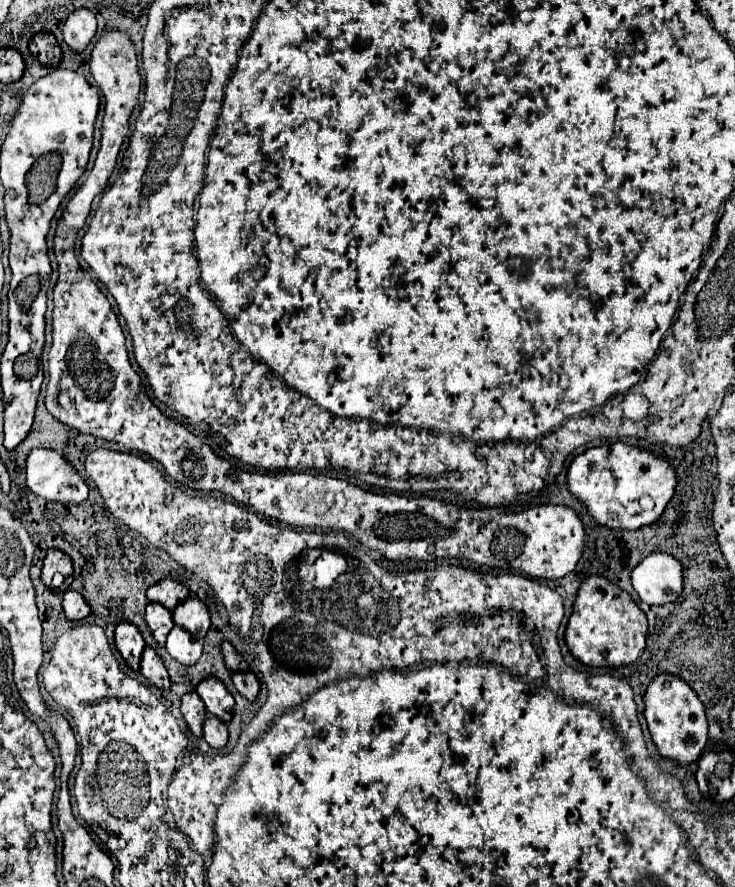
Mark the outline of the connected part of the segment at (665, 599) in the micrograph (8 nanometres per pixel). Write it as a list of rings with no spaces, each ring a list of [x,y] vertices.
[[[655,552],[631,572],[631,582],[641,600],[649,606],[669,604],[683,592],[683,566],[673,556]]]

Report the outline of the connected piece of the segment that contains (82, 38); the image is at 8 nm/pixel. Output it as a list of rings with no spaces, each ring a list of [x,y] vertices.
[[[77,8],[73,10],[63,26],[63,38],[65,42],[77,50],[83,52],[87,48],[87,44],[93,40],[97,32],[97,20],[95,14],[89,8]]]

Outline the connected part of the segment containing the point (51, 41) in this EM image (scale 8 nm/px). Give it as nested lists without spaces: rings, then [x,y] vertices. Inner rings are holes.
[[[39,32],[33,36],[31,46],[29,46],[31,54],[43,64],[43,66],[51,66],[57,68],[61,62],[61,48],[59,42],[55,40],[53,34],[49,32]]]

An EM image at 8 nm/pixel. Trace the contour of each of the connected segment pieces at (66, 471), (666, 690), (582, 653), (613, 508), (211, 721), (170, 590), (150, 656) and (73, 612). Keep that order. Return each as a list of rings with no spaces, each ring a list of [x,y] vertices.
[[[35,448],[27,458],[27,486],[33,494],[63,504],[83,502],[89,486],[57,450]]]
[[[657,674],[645,692],[645,720],[655,746],[661,756],[671,758],[679,764],[689,764],[697,760],[707,746],[707,718],[699,696],[691,692],[687,682],[675,678],[673,674]]]
[[[589,576],[583,580],[565,630],[565,642],[577,660],[607,668],[633,664],[645,650],[645,636],[647,616],[625,590],[603,576]]]
[[[613,442],[579,454],[569,468],[567,484],[599,524],[615,530],[637,530],[663,514],[675,494],[677,474],[667,458],[625,442]]]
[[[207,716],[203,722],[203,738],[209,746],[223,748],[227,744],[227,726],[219,718]]]
[[[163,578],[161,582],[153,584],[147,590],[147,600],[159,602],[165,608],[173,610],[177,604],[181,604],[185,598],[189,598],[189,588],[173,578]]]
[[[145,648],[143,656],[141,656],[141,674],[151,682],[155,684],[157,688],[163,688],[163,690],[169,690],[171,682],[169,682],[169,674],[167,674],[167,668],[163,666],[163,660],[157,656],[157,652],[153,648]]]
[[[67,590],[65,592],[63,610],[65,610],[65,616],[69,620],[83,620],[83,618],[87,618],[91,614],[91,608],[89,608],[87,600],[75,590]]]

